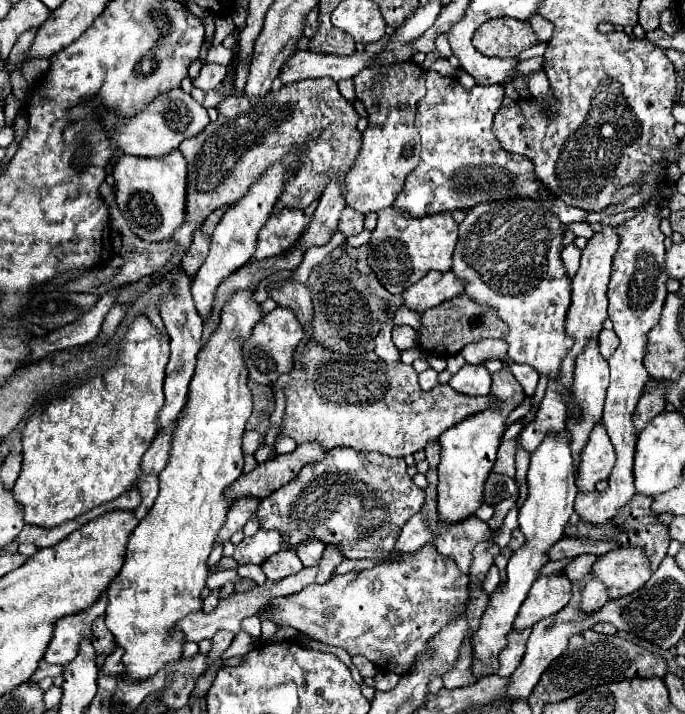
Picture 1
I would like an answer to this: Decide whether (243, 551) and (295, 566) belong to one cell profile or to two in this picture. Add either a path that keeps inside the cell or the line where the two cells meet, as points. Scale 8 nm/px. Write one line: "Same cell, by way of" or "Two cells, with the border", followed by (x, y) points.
Two cells, with the border (261, 565), (269, 559), (269, 556), (287, 548)

